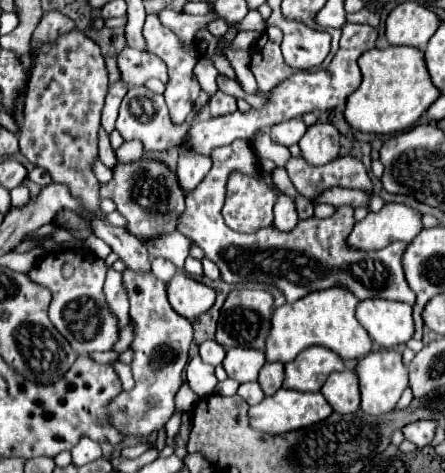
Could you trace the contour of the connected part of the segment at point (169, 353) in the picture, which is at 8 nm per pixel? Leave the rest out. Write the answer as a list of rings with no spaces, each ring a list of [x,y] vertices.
[[[126,267],[122,271],[122,285],[128,293],[130,319],[134,321],[134,339],[130,343],[134,357],[132,357],[130,369],[132,369],[136,385],[130,391],[122,391],[118,397],[114,397],[108,403],[106,419],[108,419],[110,425],[114,425],[118,431],[122,431],[122,435],[148,437],[150,433],[160,431],[174,413],[174,397],[176,397],[178,389],[182,387],[182,371],[188,363],[188,349],[190,349],[190,343],[192,343],[192,323],[188,319],[182,319],[182,315],[178,315],[170,307],[168,295],[166,295],[166,283],[158,283],[158,279],[154,277],[152,271],[138,273],[138,271],[132,271],[132,269]]]

